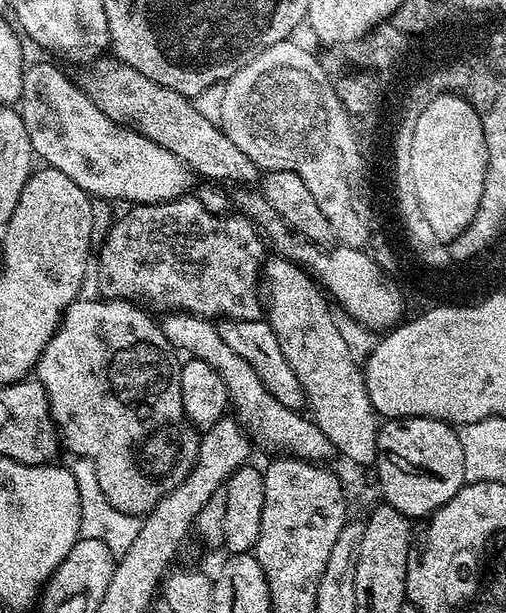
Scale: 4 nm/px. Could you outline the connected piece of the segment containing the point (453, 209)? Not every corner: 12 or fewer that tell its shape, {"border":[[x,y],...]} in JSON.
{"border":[[458,92],[413,117],[429,223],[461,235],[487,170],[481,120]]}

